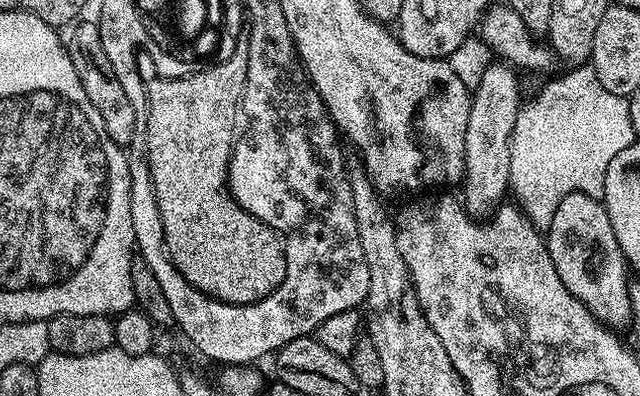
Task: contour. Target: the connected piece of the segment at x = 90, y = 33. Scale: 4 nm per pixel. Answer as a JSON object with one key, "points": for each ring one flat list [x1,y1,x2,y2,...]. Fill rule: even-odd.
{"points":[[78,19,72,25,73,33,70,34,69,40,67,36,69,57,75,66,75,74,79,74,79,82,83,90,87,90,87,98,91,98,91,106,95,106,95,110,99,110,99,114,103,117,103,126,111,142,122,146,132,145,139,115,135,106,131,106,131,101,127,98,119,78,115,78,115,70,111,70,111,62,107,62,107,50,103,50,96,19,85,19]]}

